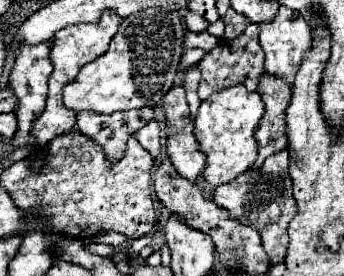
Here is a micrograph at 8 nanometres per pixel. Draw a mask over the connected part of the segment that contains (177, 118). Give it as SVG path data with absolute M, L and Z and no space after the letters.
M173 86L163 98L163 110L167 118L167 154L175 170L189 182L203 180L205 154L193 136L193 124L189 122L189 106L183 86Z

